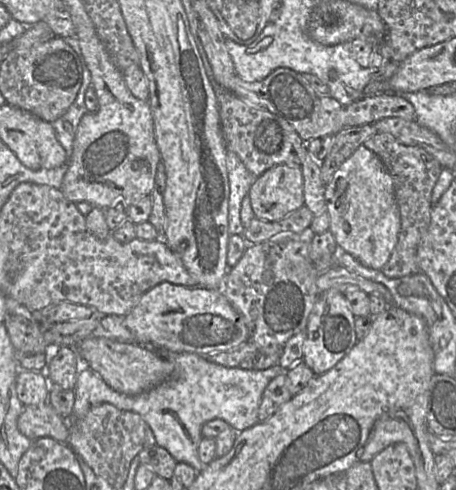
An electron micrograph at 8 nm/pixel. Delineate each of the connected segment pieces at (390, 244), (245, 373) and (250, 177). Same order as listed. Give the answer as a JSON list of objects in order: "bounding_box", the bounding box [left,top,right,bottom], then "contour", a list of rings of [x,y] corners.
[{"bounding_box":[325,144,401,270],"contour":[[[363,144],[345,160],[335,172],[332,181],[325,186],[326,211],[330,217],[329,231],[335,237],[339,250],[343,250],[365,266],[380,270],[390,259],[396,246],[401,227],[394,183],[382,160]]]},{"bounding_box":[68,353,287,472],"contour":[[[161,353],[174,365],[171,377],[137,395],[128,395],[115,391],[96,372],[87,366],[82,366],[78,372],[74,388],[75,402],[72,417],[68,419],[82,418],[92,406],[102,403],[111,404],[121,410],[135,412],[150,426],[155,437],[155,445],[166,449],[177,462],[186,463],[197,472],[201,472],[206,466],[198,456],[198,445],[203,438],[203,425],[210,420],[221,419],[237,432],[254,426],[259,422],[258,411],[266,386],[277,375],[286,373],[287,370],[278,364],[265,370],[245,370],[239,367],[229,368],[209,362],[203,355],[193,353]]]},{"bounding_box":[226,149,256,235],"contour":[[[229,149],[227,150],[226,166],[230,186],[229,233],[230,235],[243,235],[245,228],[240,219],[241,205],[256,177],[246,168],[238,155]]]}]

